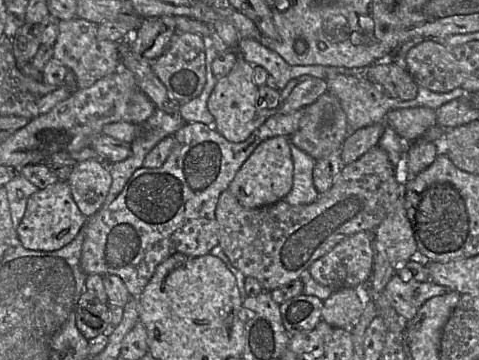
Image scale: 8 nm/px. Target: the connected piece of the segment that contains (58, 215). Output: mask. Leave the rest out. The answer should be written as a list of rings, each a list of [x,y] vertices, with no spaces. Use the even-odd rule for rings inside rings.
[[[58,181],[28,198],[21,223],[16,229],[24,248],[56,251],[69,244],[86,225],[88,218],[79,210],[67,181]]]

